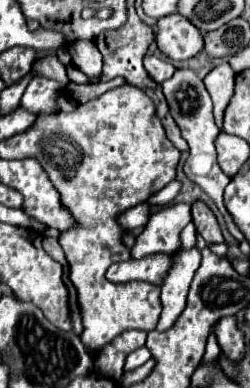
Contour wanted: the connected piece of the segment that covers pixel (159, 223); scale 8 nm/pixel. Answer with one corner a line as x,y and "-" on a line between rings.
185,202
165,206
161,212
151,214
143,232
135,238
131,248
133,258
143,258
155,252
175,252
179,248
179,232
189,224
191,208

